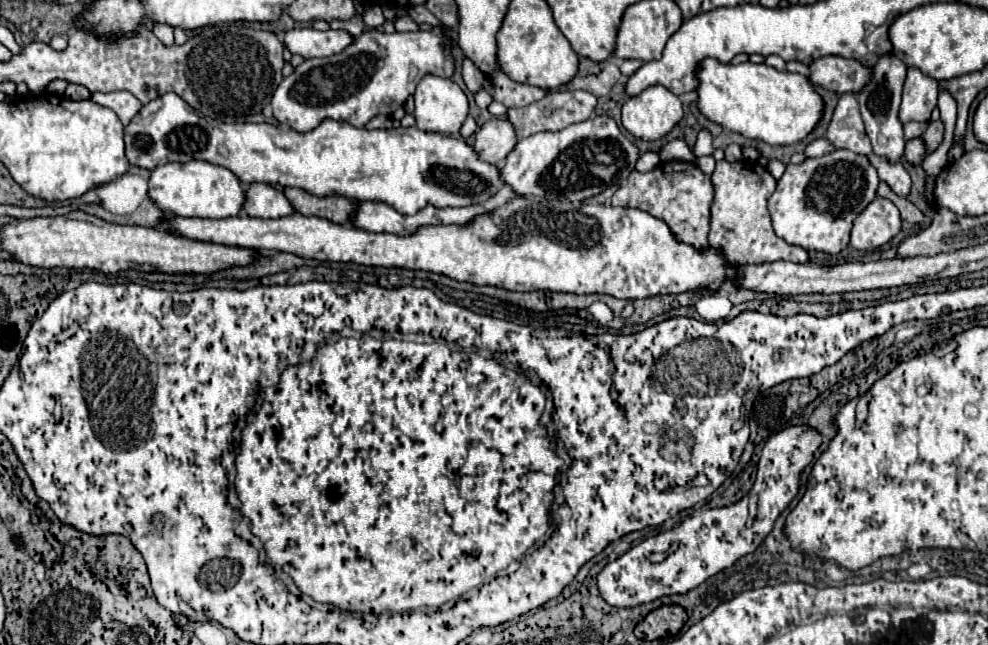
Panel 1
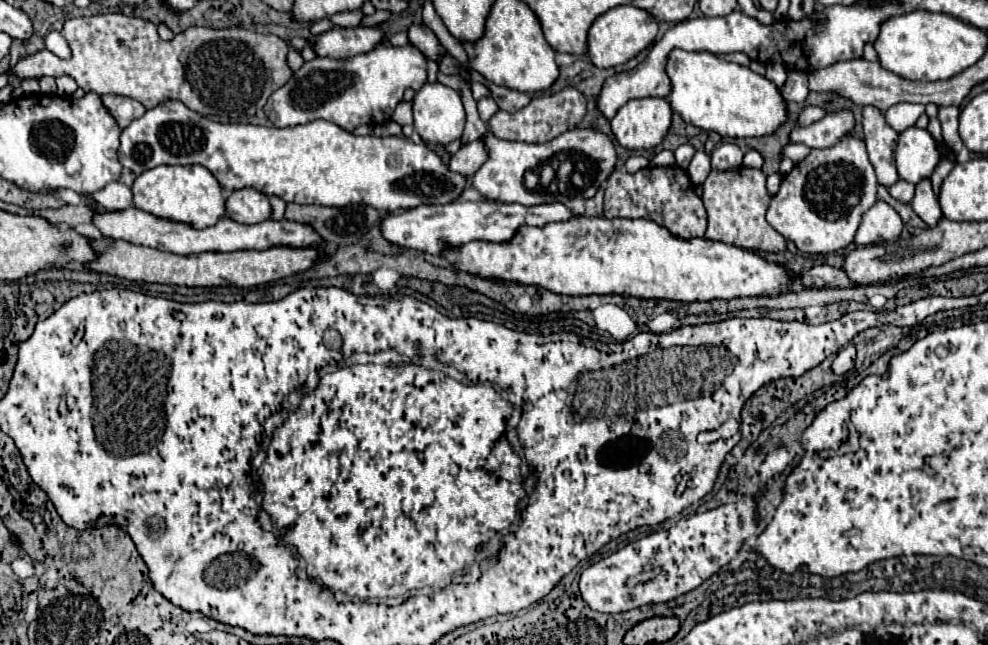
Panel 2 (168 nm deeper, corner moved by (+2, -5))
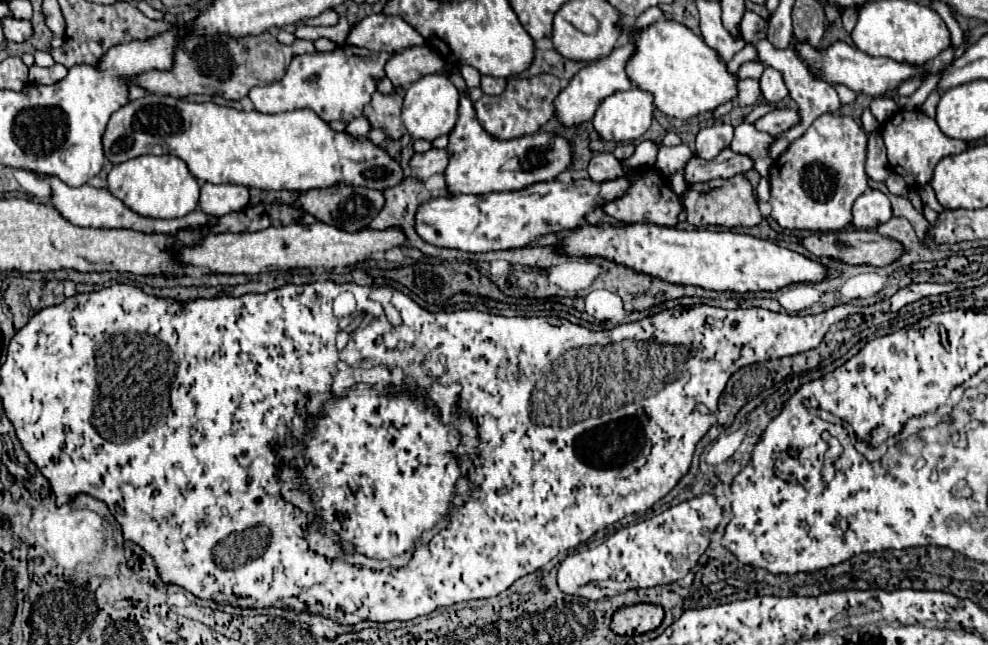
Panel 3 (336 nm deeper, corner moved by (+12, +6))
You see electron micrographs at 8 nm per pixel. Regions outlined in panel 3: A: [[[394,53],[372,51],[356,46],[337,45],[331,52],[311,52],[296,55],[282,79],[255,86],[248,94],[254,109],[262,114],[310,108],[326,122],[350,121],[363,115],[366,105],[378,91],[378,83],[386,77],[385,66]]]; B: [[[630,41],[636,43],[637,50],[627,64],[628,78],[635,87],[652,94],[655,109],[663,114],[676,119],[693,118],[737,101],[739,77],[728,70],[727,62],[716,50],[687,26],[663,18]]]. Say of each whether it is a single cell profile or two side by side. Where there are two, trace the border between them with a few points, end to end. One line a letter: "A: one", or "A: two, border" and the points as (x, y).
A: one
B: one

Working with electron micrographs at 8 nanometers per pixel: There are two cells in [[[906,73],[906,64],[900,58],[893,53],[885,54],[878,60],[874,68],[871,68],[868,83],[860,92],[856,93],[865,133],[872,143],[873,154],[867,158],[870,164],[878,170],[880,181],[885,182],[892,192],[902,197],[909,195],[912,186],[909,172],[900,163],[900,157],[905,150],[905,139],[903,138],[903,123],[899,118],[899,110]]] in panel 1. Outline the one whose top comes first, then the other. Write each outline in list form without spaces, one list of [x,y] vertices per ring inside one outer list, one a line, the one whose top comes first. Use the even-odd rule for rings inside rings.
[[[893,53],[885,54],[878,60],[874,68],[871,68],[868,83],[860,92],[856,93],[865,133],[872,143],[873,154],[885,156],[889,163],[900,161],[905,150],[903,123],[899,118],[899,110],[906,73],[906,64],[900,58]]]
[[[872,154],[867,158],[870,164],[878,170],[880,181],[885,182],[891,188],[892,192],[902,197],[909,195],[912,178],[900,161],[889,163],[889,160],[885,159],[885,156],[877,156],[876,154]]]

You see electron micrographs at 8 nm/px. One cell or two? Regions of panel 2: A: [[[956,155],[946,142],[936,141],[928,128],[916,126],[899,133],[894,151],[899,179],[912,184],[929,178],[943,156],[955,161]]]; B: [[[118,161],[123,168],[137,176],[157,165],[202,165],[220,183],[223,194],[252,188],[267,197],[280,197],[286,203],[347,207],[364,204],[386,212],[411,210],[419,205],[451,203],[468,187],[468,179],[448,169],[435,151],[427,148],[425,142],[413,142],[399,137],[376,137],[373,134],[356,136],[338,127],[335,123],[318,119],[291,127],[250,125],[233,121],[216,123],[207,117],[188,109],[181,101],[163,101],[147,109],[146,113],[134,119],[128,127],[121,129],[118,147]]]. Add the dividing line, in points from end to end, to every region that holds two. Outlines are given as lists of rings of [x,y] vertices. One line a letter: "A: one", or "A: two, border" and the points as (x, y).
A: one
B: one

